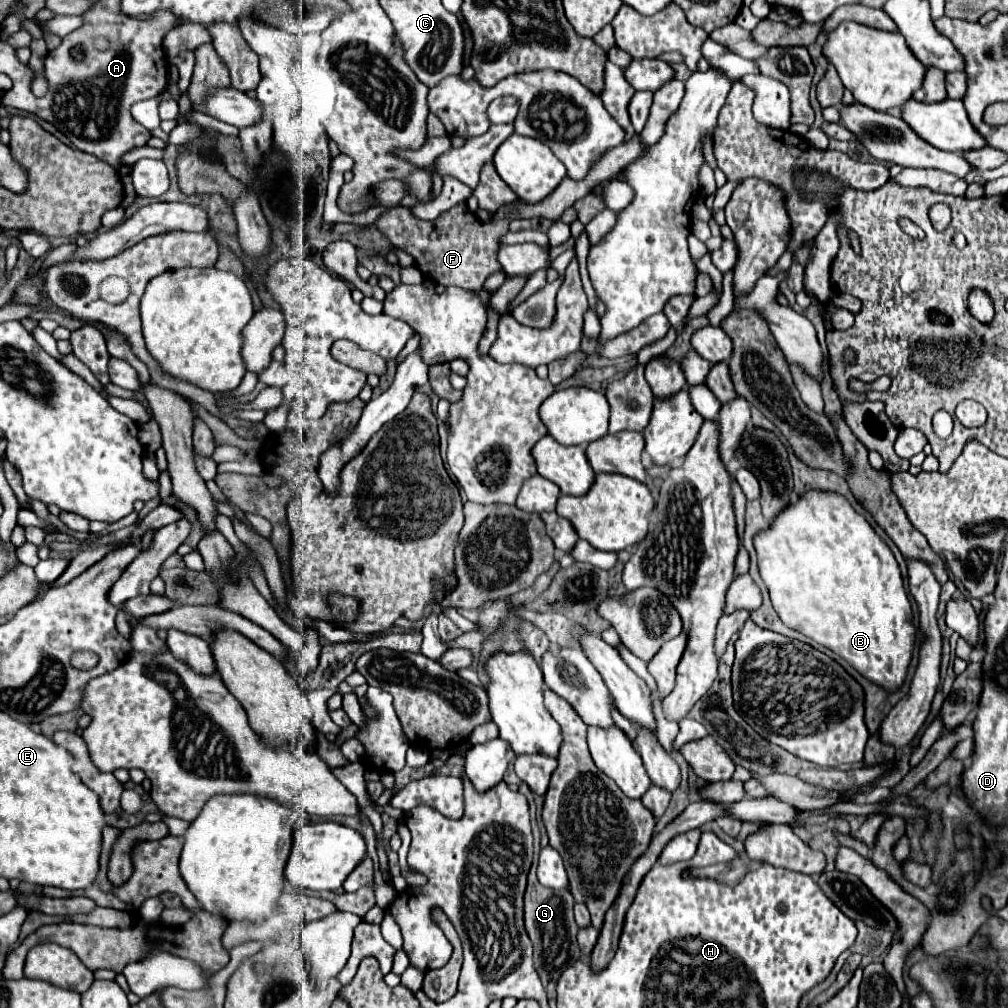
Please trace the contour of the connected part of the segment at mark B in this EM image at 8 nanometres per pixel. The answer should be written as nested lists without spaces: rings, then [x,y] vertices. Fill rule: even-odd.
[[[826,490],[802,492],[800,498],[786,506],[766,530],[760,530],[754,536],[754,548],[758,554],[760,576],[770,590],[774,610],[786,626],[834,650],[860,674],[886,690],[896,690],[904,682],[916,630],[902,572],[888,544],[842,494]]]

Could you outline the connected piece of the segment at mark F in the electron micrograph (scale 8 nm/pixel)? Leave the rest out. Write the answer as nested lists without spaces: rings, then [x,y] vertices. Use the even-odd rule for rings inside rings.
[[[636,134],[632,140],[622,142],[620,146],[606,150],[590,166],[586,178],[572,180],[570,176],[566,176],[560,182],[560,186],[554,192],[550,192],[550,196],[546,196],[544,200],[540,200],[536,204],[528,204],[528,202],[522,202],[522,200],[504,204],[502,208],[498,208],[498,212],[492,216],[490,222],[480,222],[476,218],[476,214],[472,214],[468,210],[468,204],[460,202],[458,206],[454,206],[448,212],[440,214],[432,222],[416,218],[408,206],[396,206],[396,208],[390,208],[384,214],[380,214],[378,220],[374,222],[374,226],[396,248],[406,250],[414,258],[414,266],[422,272],[422,276],[426,280],[432,280],[432,282],[436,282],[440,286],[460,286],[464,290],[478,292],[484,286],[484,282],[486,282],[486,278],[490,274],[502,270],[502,266],[498,262],[498,252],[502,248],[502,236],[508,232],[508,226],[510,226],[512,220],[520,220],[520,218],[550,218],[550,220],[558,220],[564,214],[566,208],[570,208],[576,200],[588,196],[590,192],[594,192],[596,186],[602,186],[604,182],[612,180],[612,176],[616,176],[630,160],[640,156],[644,148],[646,148],[646,144],[642,142],[640,134]]]

